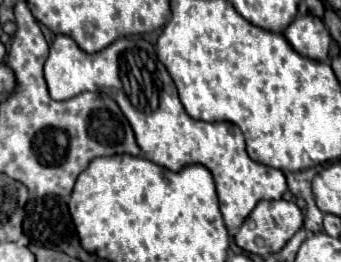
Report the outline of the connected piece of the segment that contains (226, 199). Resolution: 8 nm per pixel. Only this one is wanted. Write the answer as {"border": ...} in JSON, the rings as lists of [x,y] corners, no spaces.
{"border":[[[57,34],[45,62],[45,80],[53,100],[69,100],[85,90],[111,96],[131,122],[143,156],[151,162],[173,172],[181,172],[191,164],[205,166],[215,178],[227,228],[239,228],[259,200],[279,200],[287,190],[287,180],[281,170],[259,164],[247,156],[243,134],[235,124],[207,124],[193,120],[185,112],[171,76],[157,60],[153,44],[143,38],[119,38],[105,50],[87,54],[71,36]]]}

